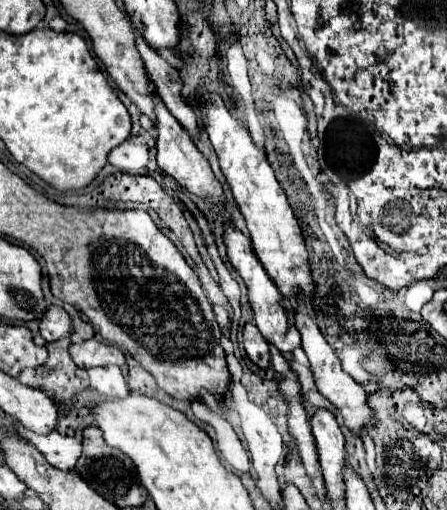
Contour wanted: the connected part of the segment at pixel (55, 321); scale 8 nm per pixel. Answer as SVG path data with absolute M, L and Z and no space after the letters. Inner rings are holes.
M48 306L46 314L42 314L40 320L40 334L46 342L54 342L58 338L72 334L72 322L64 308L60 306Z

